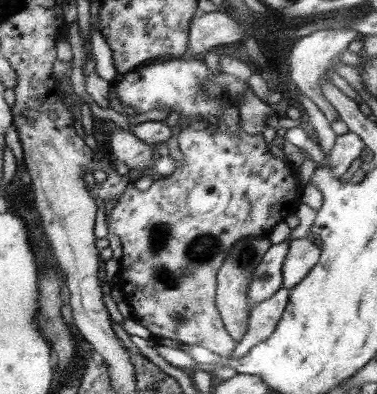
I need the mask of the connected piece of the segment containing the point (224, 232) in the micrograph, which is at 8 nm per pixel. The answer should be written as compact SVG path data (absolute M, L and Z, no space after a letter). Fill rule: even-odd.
M190 125L183 129L178 137L178 149L185 156L183 165L177 162L173 173L161 177L147 190L139 190L129 183L117 205L105 215L109 234L118 236L123 245L118 278L124 292L123 301L131 306L132 317L155 339L177 340L187 347L205 347L221 357L231 357L236 343L224 327L215 304L217 271L235 243L248 237L269 238L274 226L295 215L302 203L300 196L304 188L298 179L298 170L271 153L262 133L249 135L240 127L237 136L230 135L224 126ZM219 184L227 184L227 188L219 190ZM211 196L215 202L209 202Z

